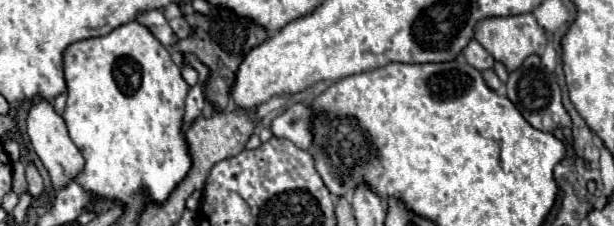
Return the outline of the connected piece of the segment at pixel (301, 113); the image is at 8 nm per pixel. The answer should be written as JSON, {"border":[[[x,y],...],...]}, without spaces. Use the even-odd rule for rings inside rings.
{"border":[[[293,104],[273,120],[271,132],[277,138],[287,138],[295,146],[309,150],[311,148],[311,110],[303,104]]]}

